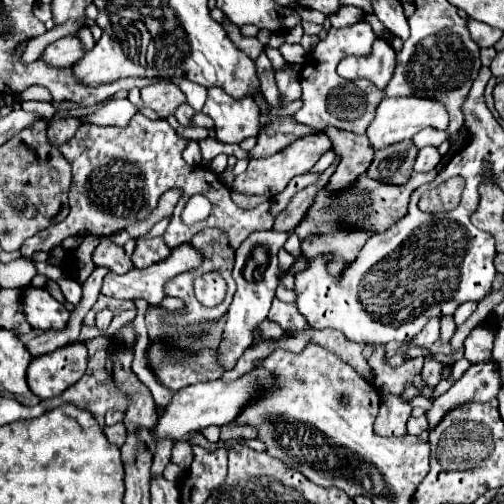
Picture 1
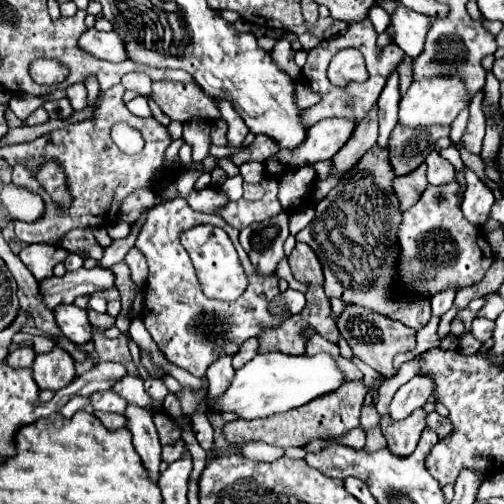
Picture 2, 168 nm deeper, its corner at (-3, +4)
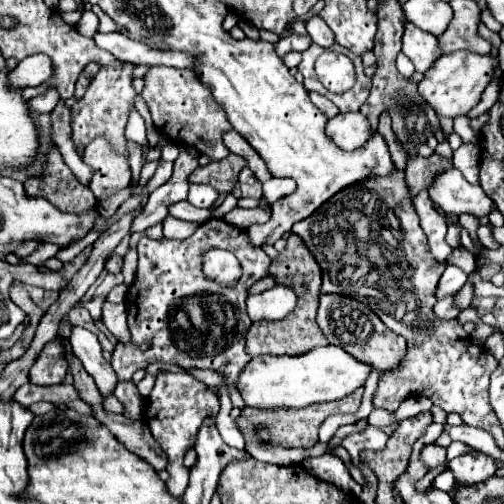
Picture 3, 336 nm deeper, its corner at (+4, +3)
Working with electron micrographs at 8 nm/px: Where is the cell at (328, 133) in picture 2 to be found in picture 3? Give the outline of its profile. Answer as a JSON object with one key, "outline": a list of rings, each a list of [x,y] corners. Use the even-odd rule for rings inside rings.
{"outline":[[[353,112],[327,120],[327,136],[343,150],[357,150],[373,136],[373,130],[361,112]]]}

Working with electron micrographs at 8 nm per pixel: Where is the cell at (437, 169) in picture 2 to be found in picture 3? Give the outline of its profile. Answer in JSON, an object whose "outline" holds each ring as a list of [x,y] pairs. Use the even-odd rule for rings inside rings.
{"outline":[[[449,168],[445,174],[439,174],[429,188],[429,196],[445,212],[455,216],[471,214],[475,218],[483,218],[495,210],[493,200],[481,190],[481,186],[469,184],[457,168]]]}

